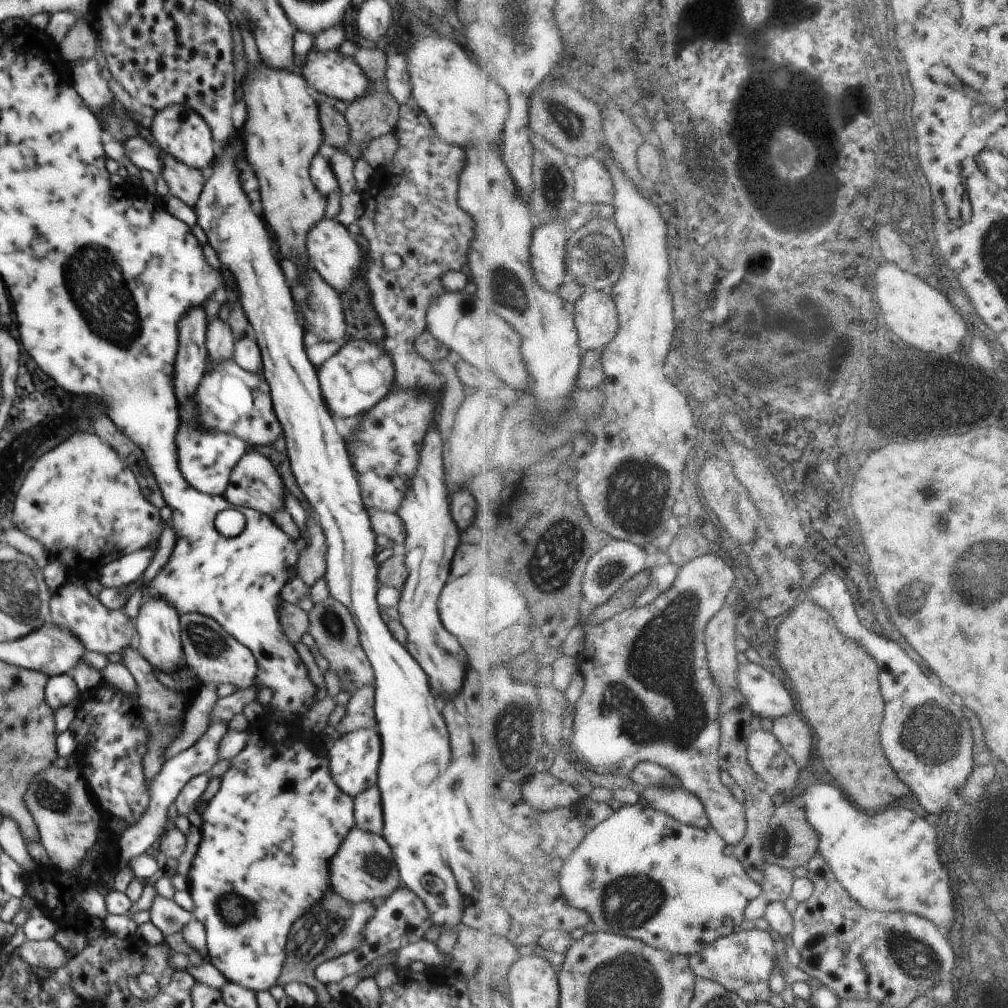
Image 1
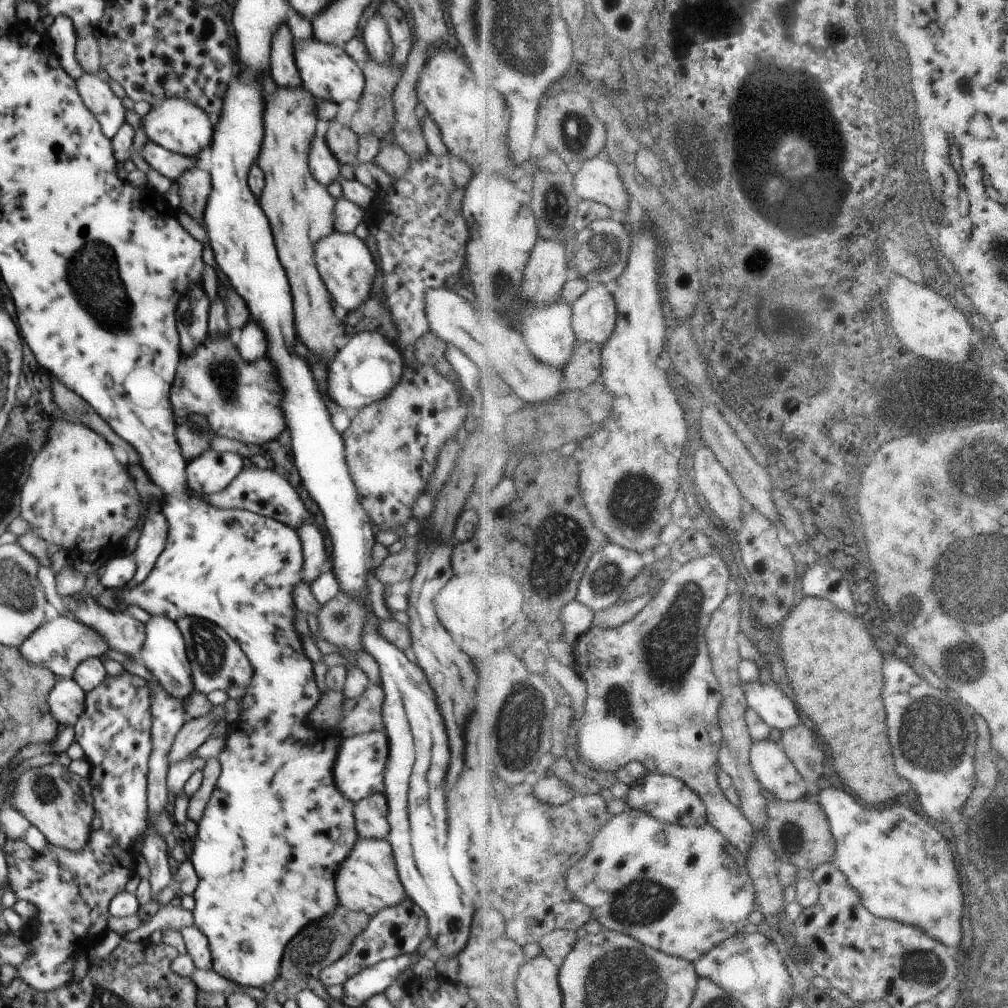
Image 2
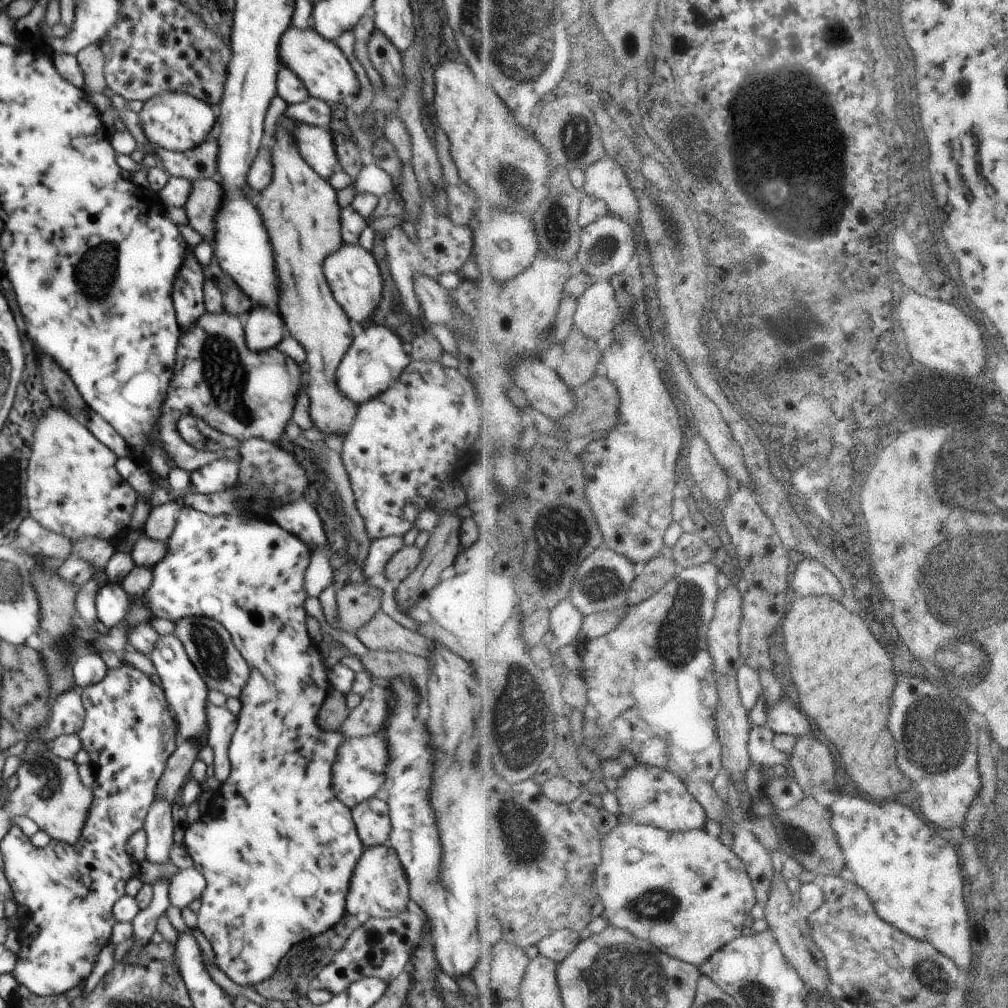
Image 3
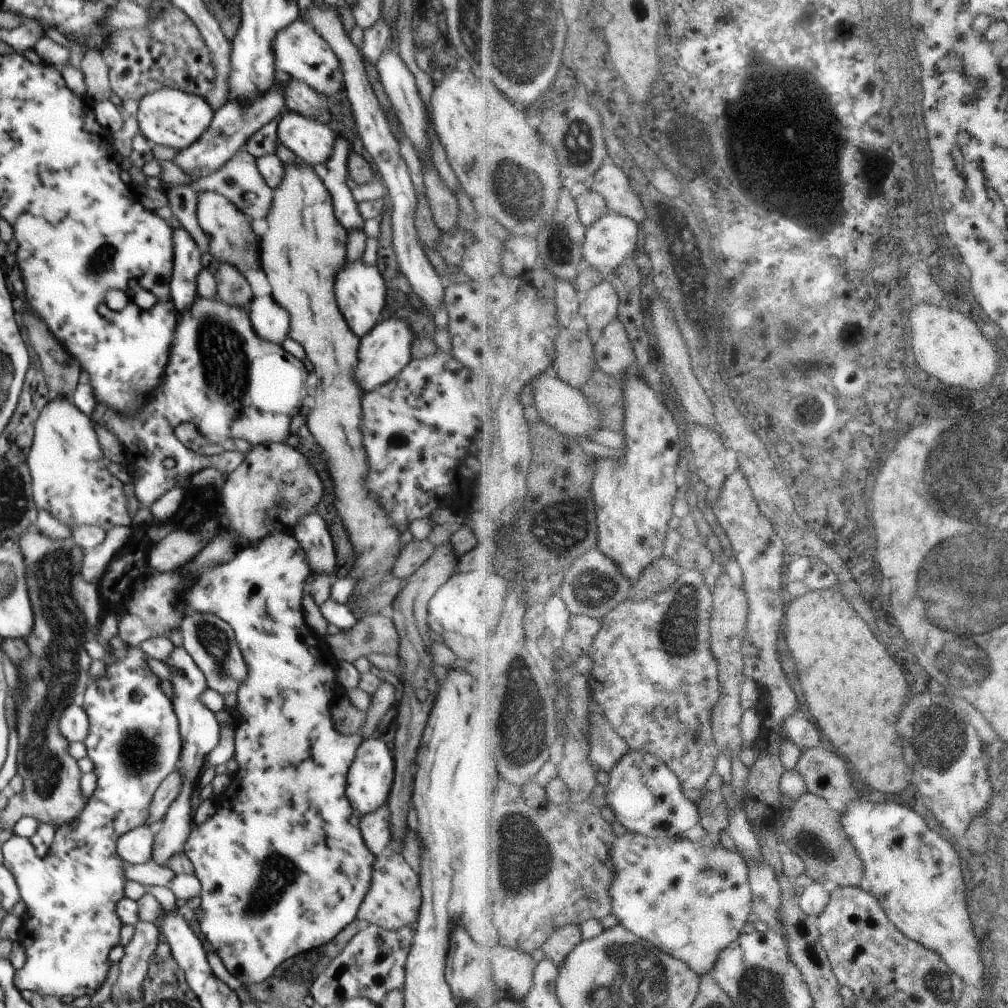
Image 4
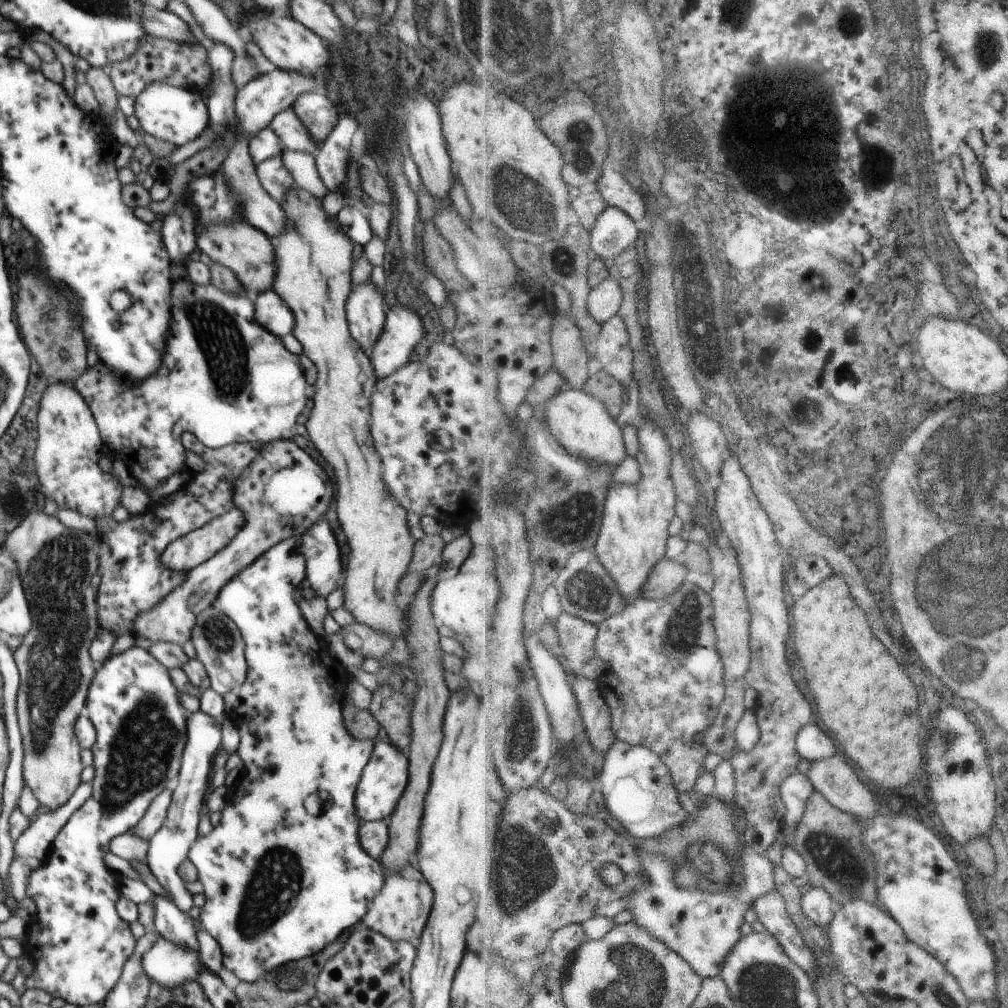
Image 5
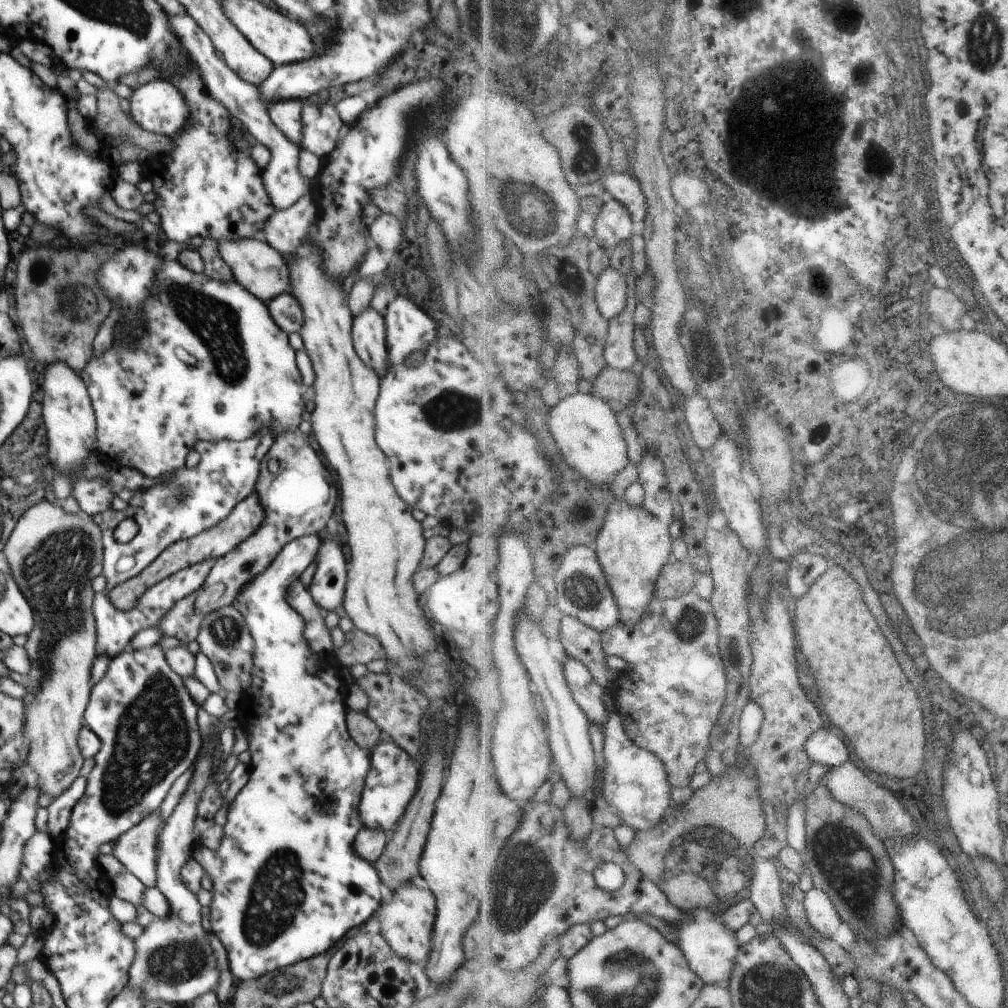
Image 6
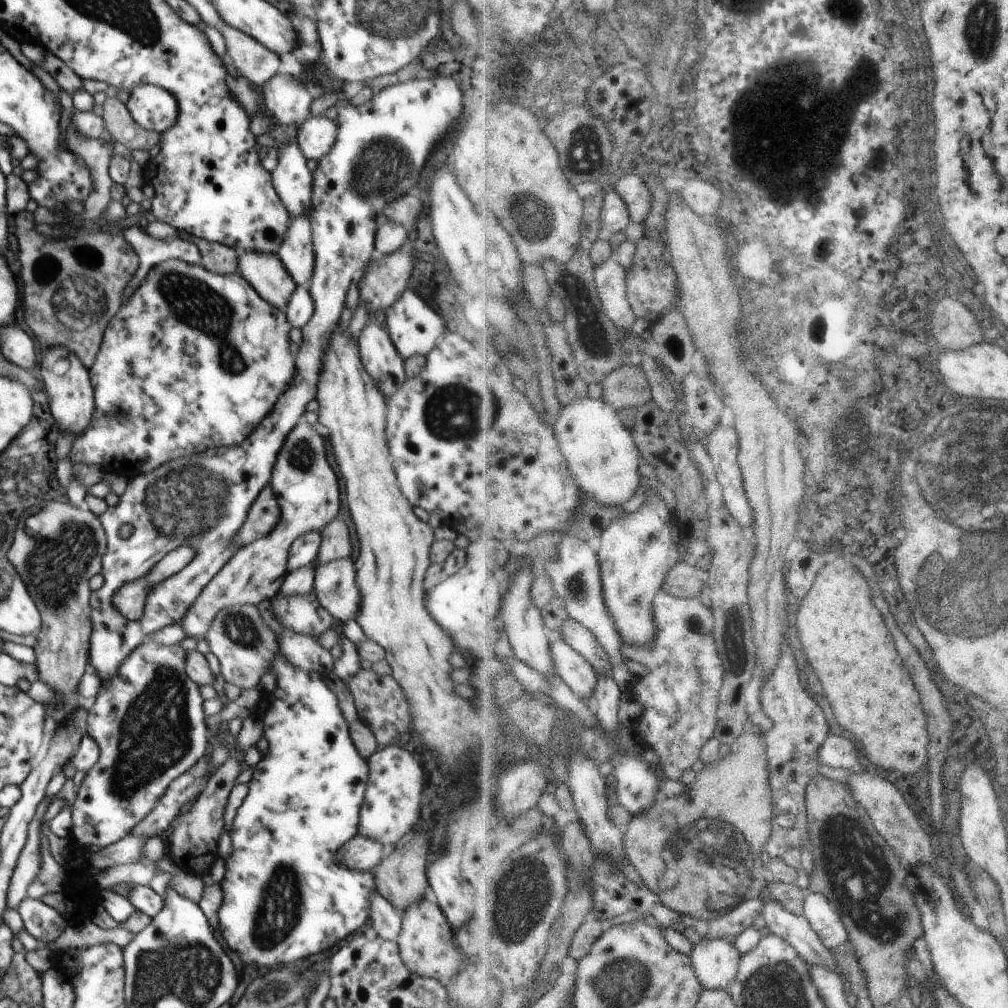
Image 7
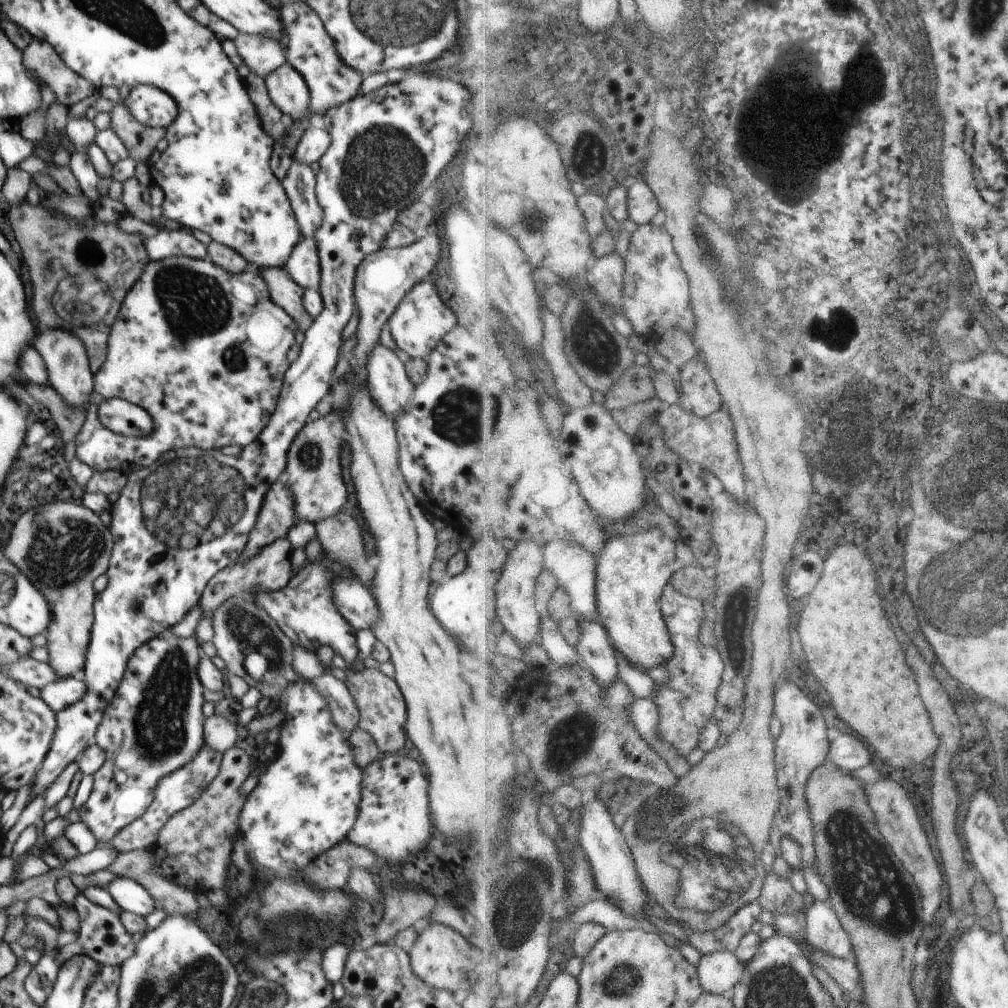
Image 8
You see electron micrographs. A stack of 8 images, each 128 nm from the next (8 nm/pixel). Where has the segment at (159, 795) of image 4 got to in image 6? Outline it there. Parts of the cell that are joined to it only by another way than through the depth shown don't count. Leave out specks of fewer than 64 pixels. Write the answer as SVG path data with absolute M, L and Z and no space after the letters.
M160 810L152 812L140 824L120 835L114 844L112 856L125 866L145 888L156 887L156 836L162 826Z

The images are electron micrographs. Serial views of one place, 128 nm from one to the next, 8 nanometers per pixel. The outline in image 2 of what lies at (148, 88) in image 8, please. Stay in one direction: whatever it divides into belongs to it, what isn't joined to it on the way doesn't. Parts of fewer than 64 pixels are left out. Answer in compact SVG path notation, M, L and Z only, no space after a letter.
M178 98L164 100L160 105L151 108L142 118L142 127L153 144L190 158L199 157L205 148L212 145L214 137L214 126L207 113L197 108L191 101Z

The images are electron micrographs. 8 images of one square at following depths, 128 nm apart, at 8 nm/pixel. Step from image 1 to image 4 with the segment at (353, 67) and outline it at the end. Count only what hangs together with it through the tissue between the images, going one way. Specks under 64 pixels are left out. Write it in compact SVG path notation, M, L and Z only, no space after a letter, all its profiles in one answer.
M301 18L296 19L287 28L282 28L274 36L272 52L274 52L276 70L286 72L292 79L312 86L322 97L336 93L343 84L343 74L341 69L338 69L341 64L331 46Z

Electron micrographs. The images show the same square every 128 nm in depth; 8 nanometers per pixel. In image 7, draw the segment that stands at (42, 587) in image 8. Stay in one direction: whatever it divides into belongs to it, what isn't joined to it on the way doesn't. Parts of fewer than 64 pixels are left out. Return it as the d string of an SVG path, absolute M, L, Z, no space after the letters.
M66 501L46 502L40 508L32 508L26 518L22 516L18 524L26 524L26 528L40 540L32 542L28 550L26 546L16 548L20 542L15 540L12 548L8 550L8 560L14 564L16 572L24 580L42 616L42 628L33 647L36 654L35 664L39 680L48 684L50 690L58 694L56 704L43 704L47 716L53 716L58 722L80 707L78 684L89 670L92 634L92 590L88 582L92 576L102 572L107 536L96 514L88 508L78 507Z

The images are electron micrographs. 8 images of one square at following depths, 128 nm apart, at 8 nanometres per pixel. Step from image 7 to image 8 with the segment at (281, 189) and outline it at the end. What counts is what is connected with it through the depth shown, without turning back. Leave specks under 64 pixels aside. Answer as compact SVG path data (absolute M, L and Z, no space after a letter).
M292 159L292 166L282 180L282 186L290 201L292 212L296 216L301 234L313 238L316 230L322 226L322 206L316 198L316 174L312 168Z

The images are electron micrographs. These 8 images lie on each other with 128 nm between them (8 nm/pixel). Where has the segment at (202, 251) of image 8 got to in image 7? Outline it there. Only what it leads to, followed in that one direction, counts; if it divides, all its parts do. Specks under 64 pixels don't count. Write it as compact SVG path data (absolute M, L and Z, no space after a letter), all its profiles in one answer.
M134 225L124 230L123 236L134 247L139 268L126 286L123 297L129 297L142 284L153 266L167 260L183 260L188 264L201 264L200 249L192 239L179 234L176 238L154 239L146 231Z

